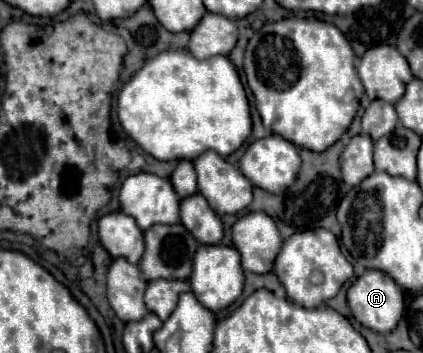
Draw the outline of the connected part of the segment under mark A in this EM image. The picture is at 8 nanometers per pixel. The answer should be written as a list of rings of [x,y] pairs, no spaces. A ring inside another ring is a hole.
[[[366,270],[348,288],[348,306],[354,314],[354,318],[362,326],[366,326],[370,330],[376,330],[380,334],[386,334],[386,332],[396,328],[396,324],[402,316],[402,310],[404,310],[402,288],[396,282],[392,282],[392,278],[388,278],[388,274],[384,274],[382,270]]]

